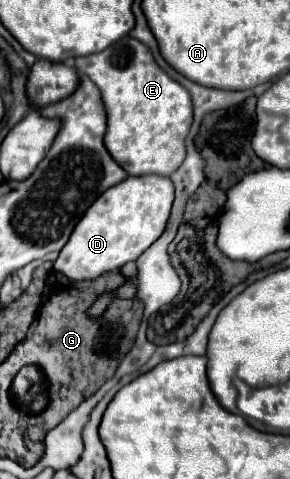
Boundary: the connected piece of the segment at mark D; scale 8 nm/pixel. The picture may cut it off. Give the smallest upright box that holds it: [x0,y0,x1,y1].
[54,174,174,280]

